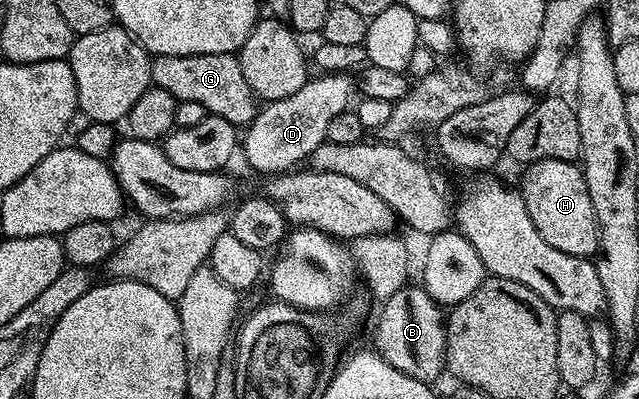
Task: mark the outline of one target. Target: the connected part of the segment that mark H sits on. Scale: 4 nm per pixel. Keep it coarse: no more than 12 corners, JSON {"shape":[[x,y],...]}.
{"shape":[[569,161],[526,164],[521,194],[561,253],[599,250],[593,201]]}

